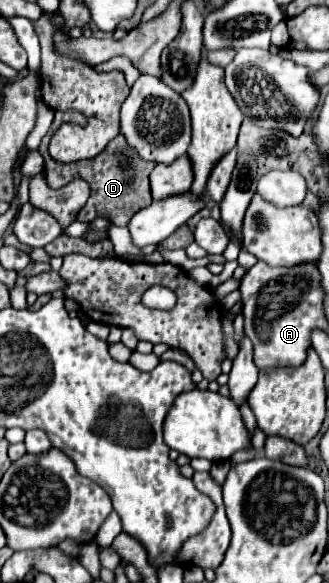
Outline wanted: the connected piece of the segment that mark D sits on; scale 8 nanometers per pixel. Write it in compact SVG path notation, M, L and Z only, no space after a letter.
M68 110L68 112L56 112L56 118L52 122L52 128L48 130L48 134L42 138L40 144L40 154L44 156L44 172L46 172L46 180L50 186L66 186L68 182L82 178L88 182L90 186L90 198L86 202L86 206L80 210L78 220L84 222L92 222L98 216L110 220L114 226L126 226L130 222L130 218L134 216L134 212L146 208L146 204L152 202L150 198L150 186L148 186L148 174L154 168L154 164L144 162L138 158L138 154L126 144L124 136L116 136L106 148L104 152L100 152L96 158L90 160L78 160L78 162L58 162L52 156L48 156L48 144L50 144L50 136L62 126L62 124L80 124L84 126L84 116L80 112Z

